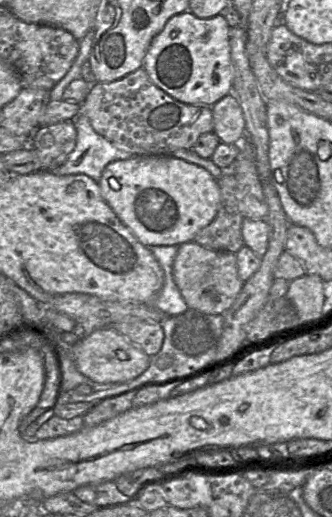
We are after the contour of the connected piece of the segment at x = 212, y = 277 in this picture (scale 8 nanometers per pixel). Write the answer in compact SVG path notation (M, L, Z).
M194 241L179 245L173 279L188 307L207 314L222 314L229 309L244 283L238 276L236 254L212 250Z

